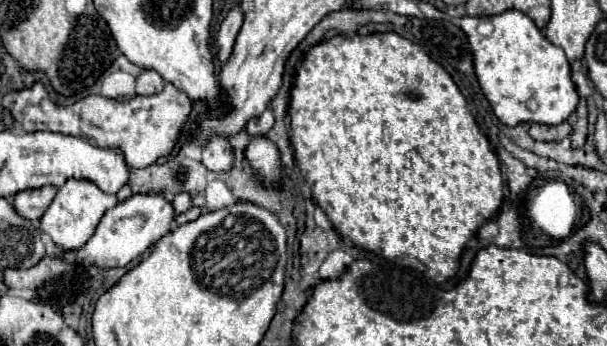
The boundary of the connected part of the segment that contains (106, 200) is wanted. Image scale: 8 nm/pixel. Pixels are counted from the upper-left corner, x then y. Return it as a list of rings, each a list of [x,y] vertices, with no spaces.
[[[69,180],[65,186],[59,188],[55,200],[47,208],[47,212],[41,218],[41,232],[49,234],[57,246],[63,250],[79,250],[85,246],[85,242],[93,236],[99,220],[103,214],[117,204],[115,194],[101,192],[93,182],[89,180]]]

